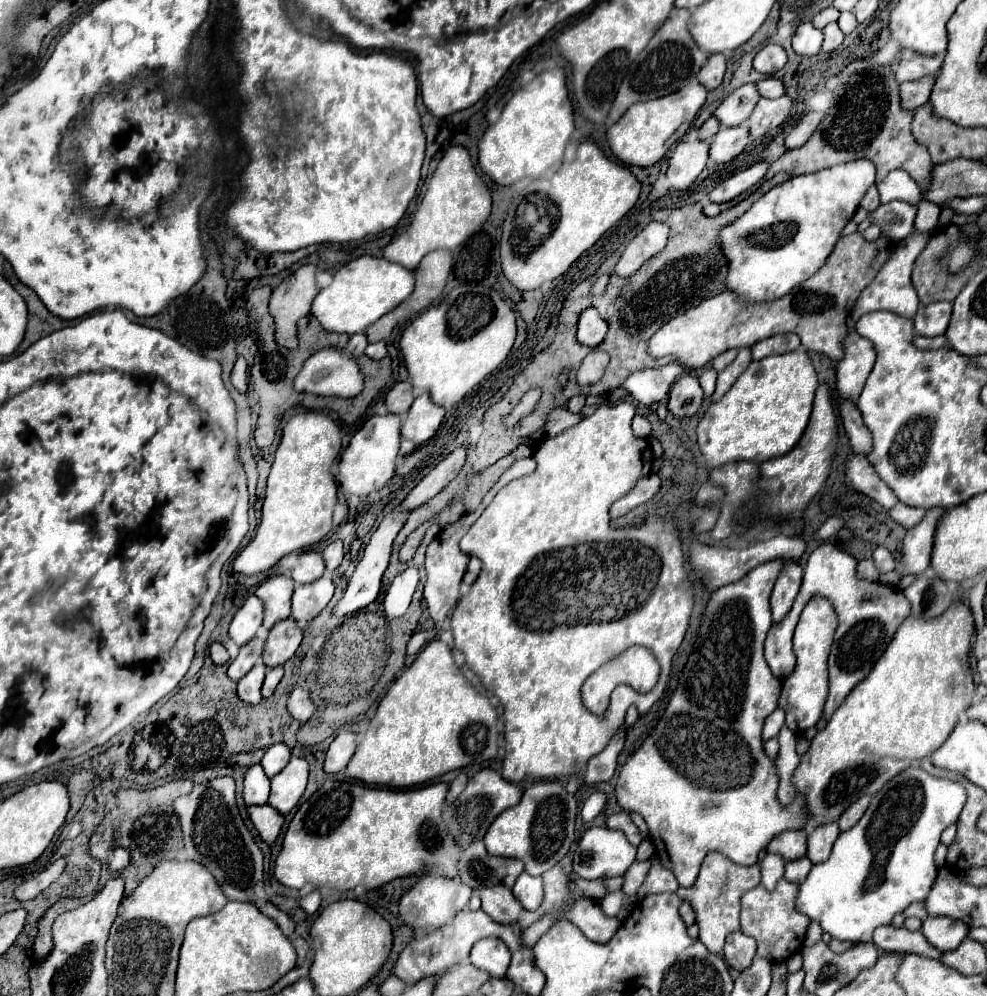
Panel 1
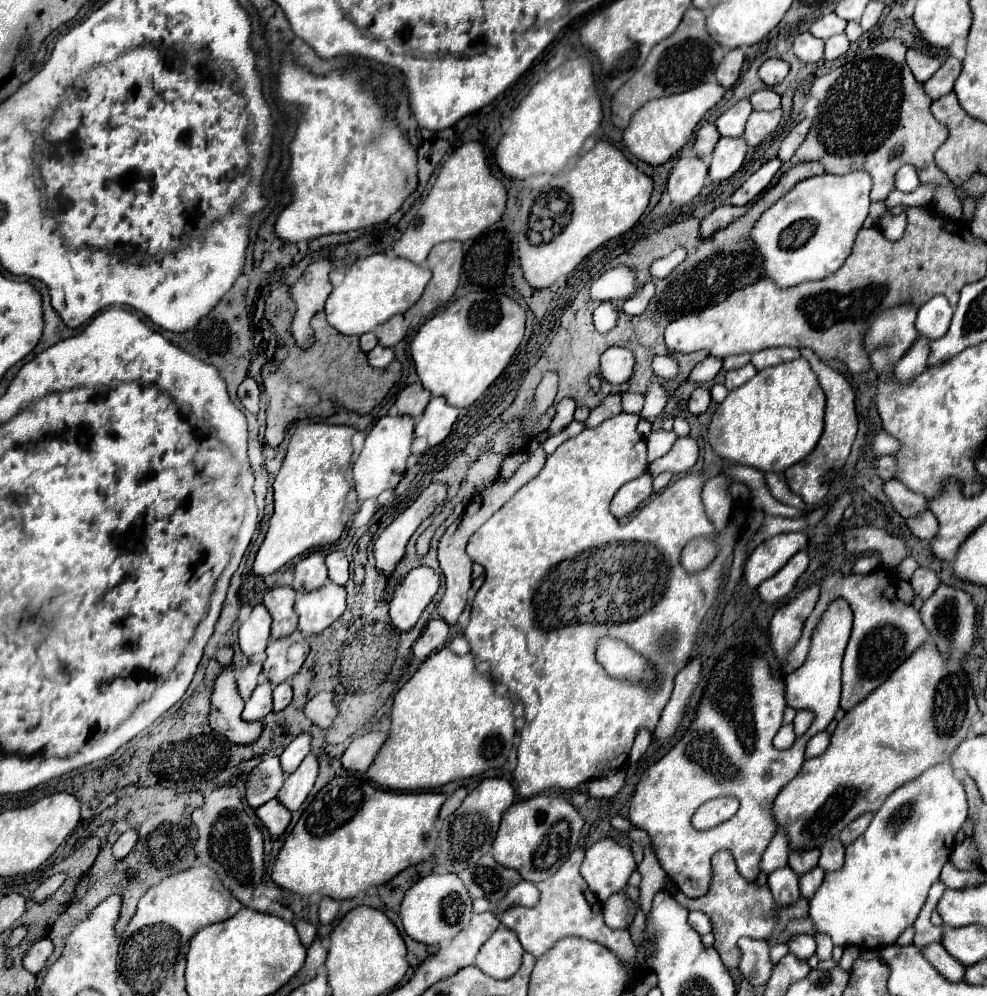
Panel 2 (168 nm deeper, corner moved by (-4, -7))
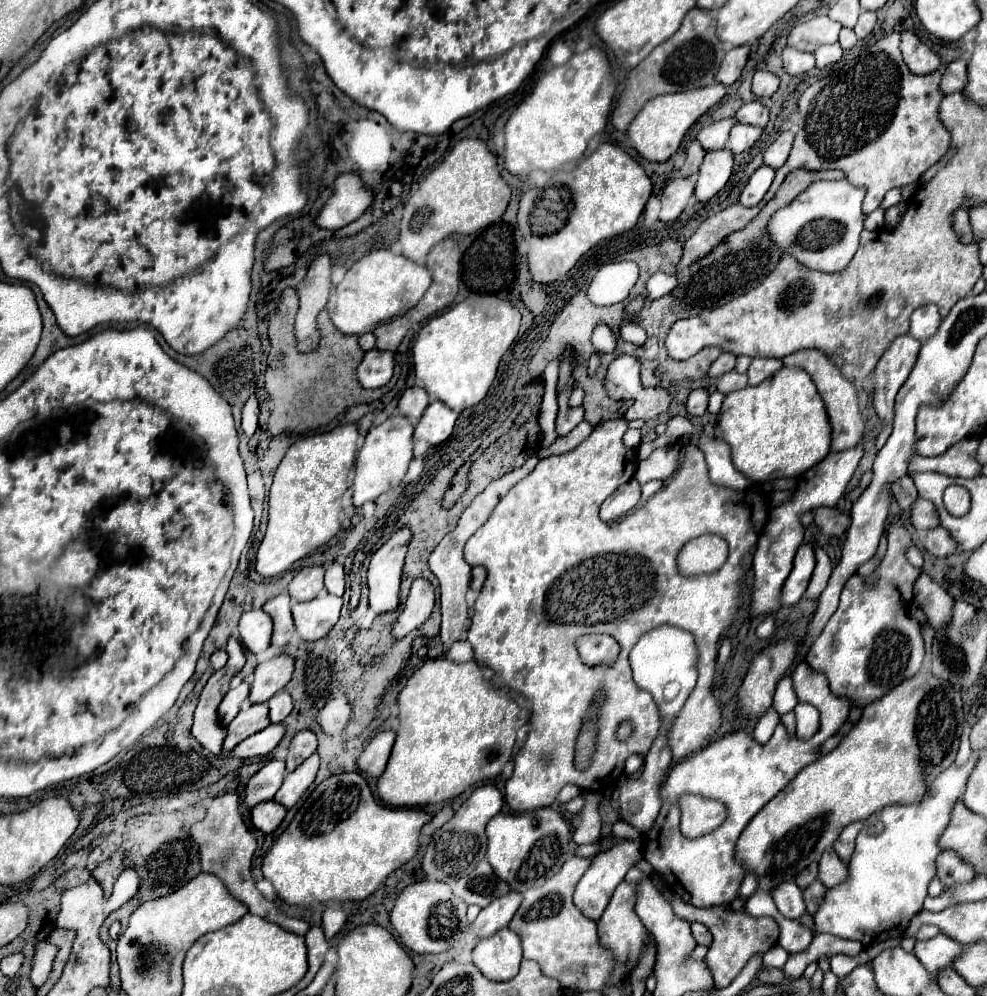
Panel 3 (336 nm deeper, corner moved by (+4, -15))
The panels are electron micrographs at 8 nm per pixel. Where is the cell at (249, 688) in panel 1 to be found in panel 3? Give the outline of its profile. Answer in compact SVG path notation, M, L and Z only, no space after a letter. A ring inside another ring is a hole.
M245 702L241 712L233 718L233 722L227 726L227 738L225 738L225 744L223 744L223 754L219 758L225 758L235 744L239 744L241 740L249 738L251 734L267 728L271 722L267 718L267 702L261 702L261 704L251 704L251 702Z

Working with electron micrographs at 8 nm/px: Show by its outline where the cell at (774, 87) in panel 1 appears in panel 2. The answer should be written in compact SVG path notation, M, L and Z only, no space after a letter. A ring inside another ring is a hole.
M771 88L755 92L749 100L753 104L753 110L765 110L765 112L769 112L769 110L781 108L781 96L775 94Z

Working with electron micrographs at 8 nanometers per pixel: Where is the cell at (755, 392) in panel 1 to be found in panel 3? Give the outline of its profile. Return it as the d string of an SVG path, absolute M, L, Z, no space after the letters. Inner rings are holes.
M783 366L759 386L727 394L719 412L719 438L731 446L735 468L753 482L799 478L829 454L831 426L825 404L811 376L795 366Z

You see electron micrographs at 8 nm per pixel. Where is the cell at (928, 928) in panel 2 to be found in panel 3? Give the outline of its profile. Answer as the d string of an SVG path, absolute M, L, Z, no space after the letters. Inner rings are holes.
M937 934L931 940L917 940L913 954L919 958L919 962L929 970L929 974L935 978L941 968L947 968L953 964L953 960L963 952L963 946L951 940L949 936Z

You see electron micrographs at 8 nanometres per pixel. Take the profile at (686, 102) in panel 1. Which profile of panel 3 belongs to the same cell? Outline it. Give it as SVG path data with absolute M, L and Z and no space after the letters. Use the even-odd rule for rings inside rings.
M713 84L689 92L677 92L677 94L665 94L649 100L645 108L635 116L631 122L627 136L631 146L643 156L645 160L651 162L665 162L669 156L673 156L685 136L685 132L691 128L691 124L703 116L711 106L715 106L721 98L725 96L725 86L723 84Z

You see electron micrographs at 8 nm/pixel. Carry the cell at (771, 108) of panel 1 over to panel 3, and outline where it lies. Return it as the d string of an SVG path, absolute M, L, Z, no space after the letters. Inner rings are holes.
M735 124L733 126L733 132L729 136L729 142L727 146L731 148L733 154L741 154L745 150L749 150L761 136L761 128L757 126L751 126L751 124Z

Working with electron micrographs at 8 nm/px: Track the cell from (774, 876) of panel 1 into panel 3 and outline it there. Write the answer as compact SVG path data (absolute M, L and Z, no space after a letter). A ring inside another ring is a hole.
M789 880L771 890L771 896L775 900L775 906L781 914L805 914L805 904L801 896L801 888Z

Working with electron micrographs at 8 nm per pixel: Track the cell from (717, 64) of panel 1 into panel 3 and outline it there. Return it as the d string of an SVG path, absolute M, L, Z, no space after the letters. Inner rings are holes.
M739 46L739 48L729 50L721 62L721 68L719 68L715 80L725 86L731 86L741 76L741 70L747 62L747 54L749 54L749 46Z

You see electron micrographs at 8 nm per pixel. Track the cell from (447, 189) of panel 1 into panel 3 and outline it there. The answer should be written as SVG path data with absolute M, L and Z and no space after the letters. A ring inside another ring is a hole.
M465 138L465 140L457 142L453 146L453 150L449 152L449 156L423 180L423 184L419 186L419 190L405 204L403 220L401 220L401 228L399 228L401 254L405 258L409 258L409 260L423 262L423 258L427 256L427 252L437 242L441 242L441 240L445 240L449 236L469 236L469 234L477 234L479 230L495 224L503 216L509 198L511 198L511 188L503 180L501 172L497 170L497 160L487 150L485 142L481 142L477 138Z

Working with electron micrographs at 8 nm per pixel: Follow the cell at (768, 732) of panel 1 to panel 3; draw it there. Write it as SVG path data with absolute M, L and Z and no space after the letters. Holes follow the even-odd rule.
M785 676L779 684L777 684L777 690L775 690L775 698L773 698L773 708L777 710L779 716L791 712L795 706L797 706L797 696L791 688L791 676Z

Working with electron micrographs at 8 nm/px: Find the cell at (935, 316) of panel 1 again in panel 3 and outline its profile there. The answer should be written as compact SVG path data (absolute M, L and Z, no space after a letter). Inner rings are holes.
M927 304L917 308L911 314L911 326L909 326L909 336L913 336L919 342L925 342L927 338L931 338L941 324L941 316L935 304Z

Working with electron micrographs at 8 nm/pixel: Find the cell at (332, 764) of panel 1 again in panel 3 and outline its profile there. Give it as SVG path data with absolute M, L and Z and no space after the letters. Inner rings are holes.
M391 730L375 734L373 740L365 746L361 756L357 758L357 768L367 776L373 776L373 778L381 776L381 770L385 770L385 764L389 760L393 742L395 742L395 732Z

